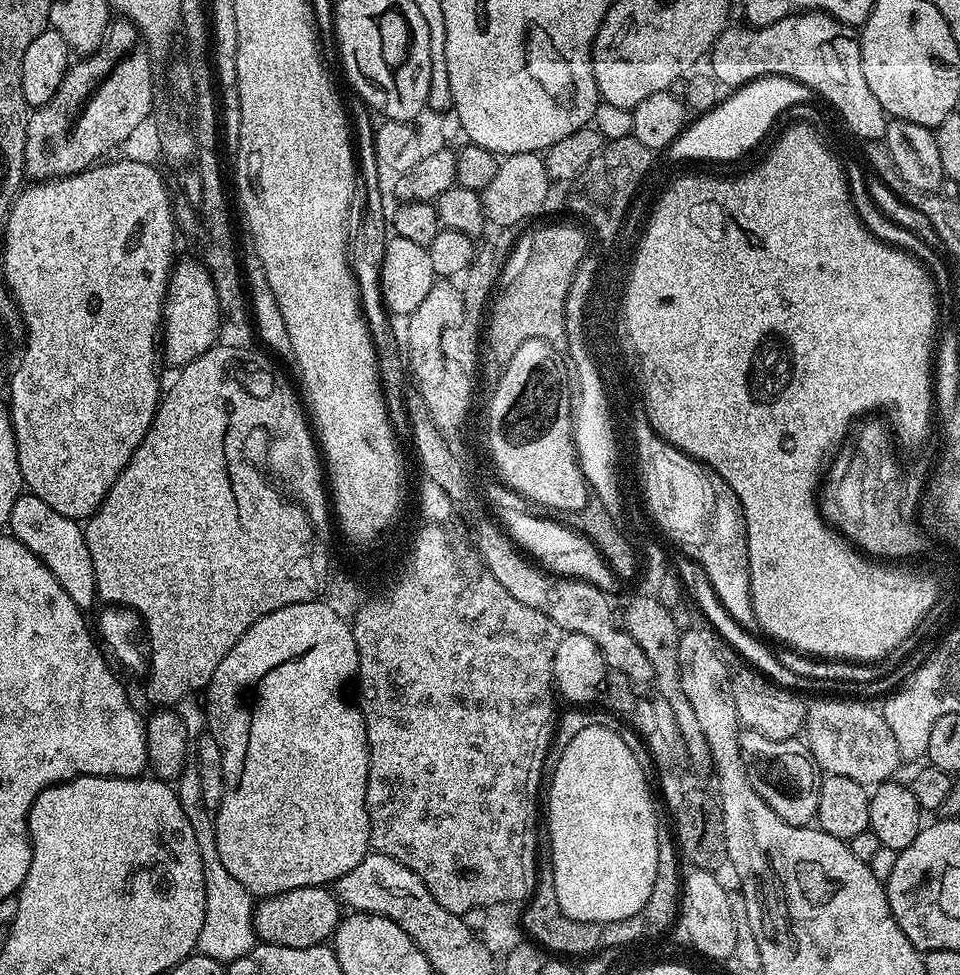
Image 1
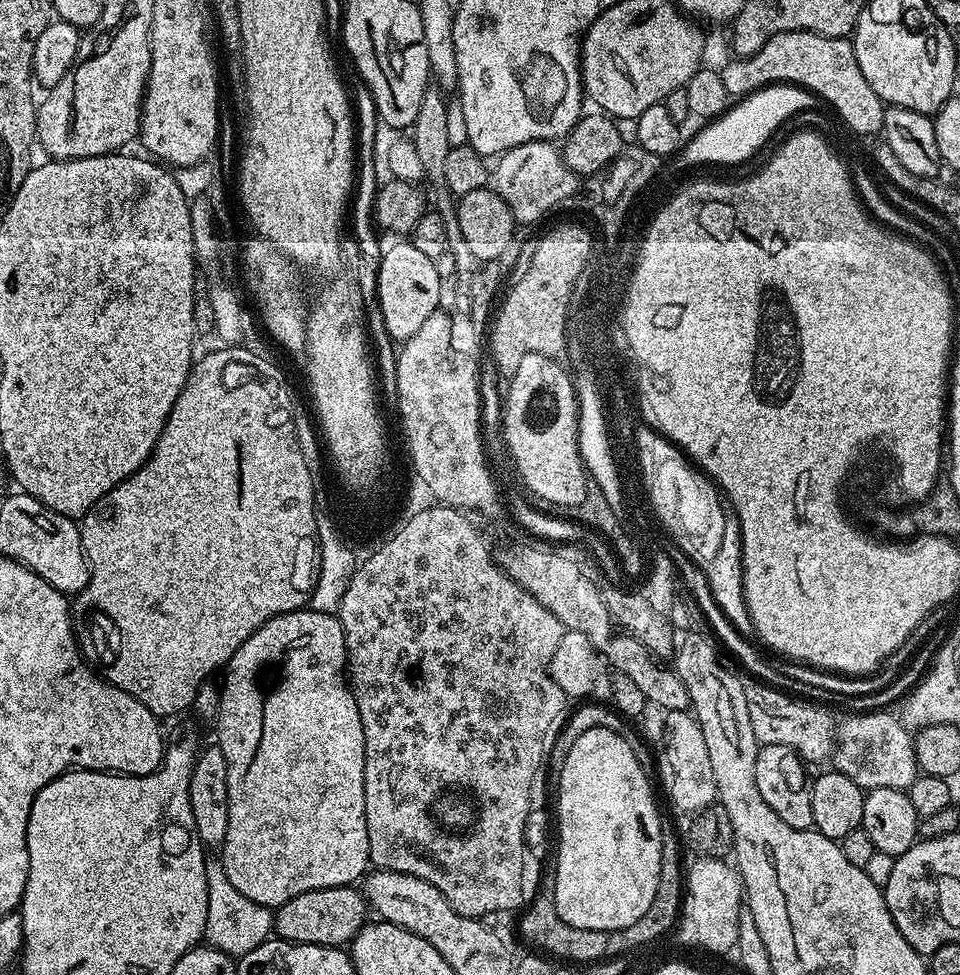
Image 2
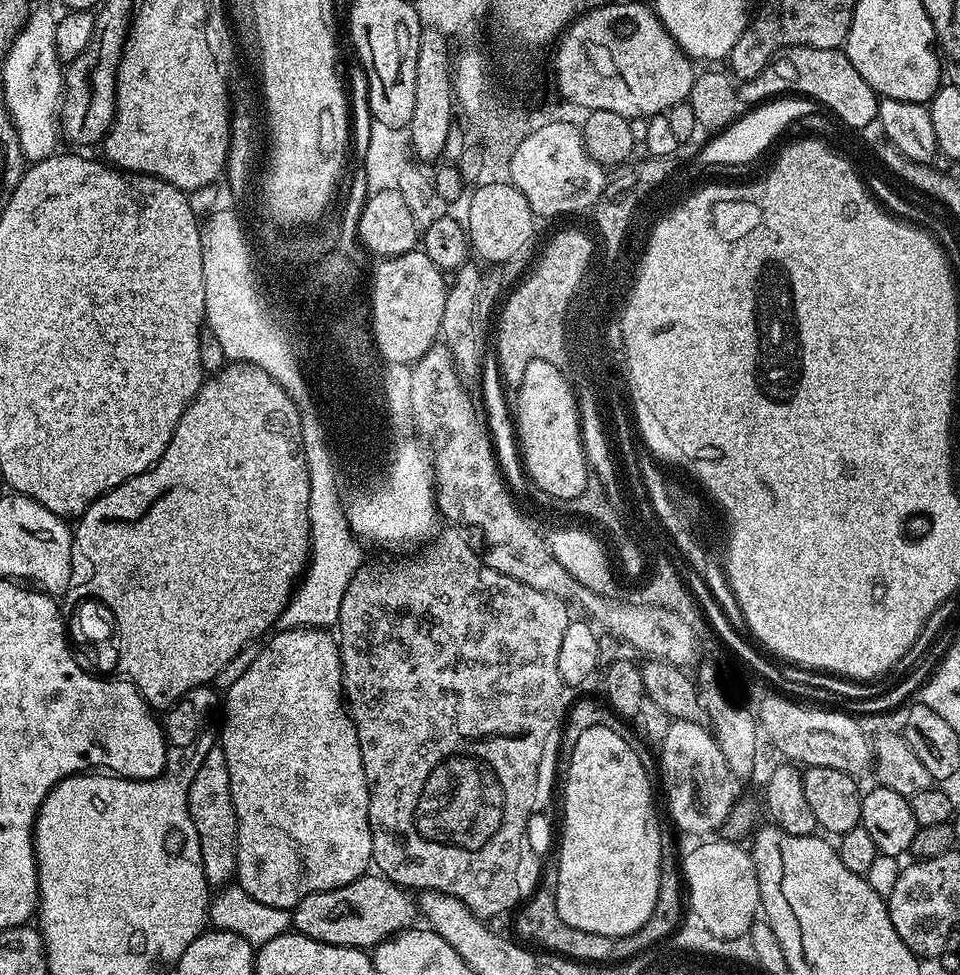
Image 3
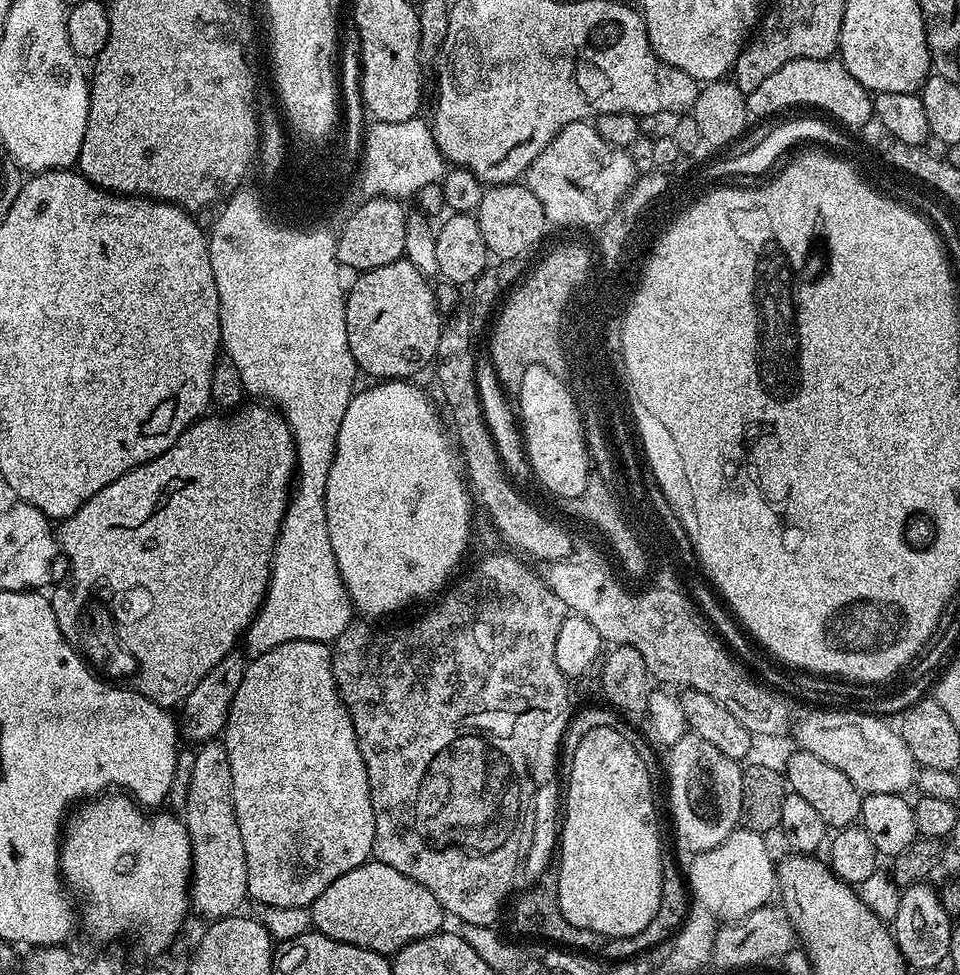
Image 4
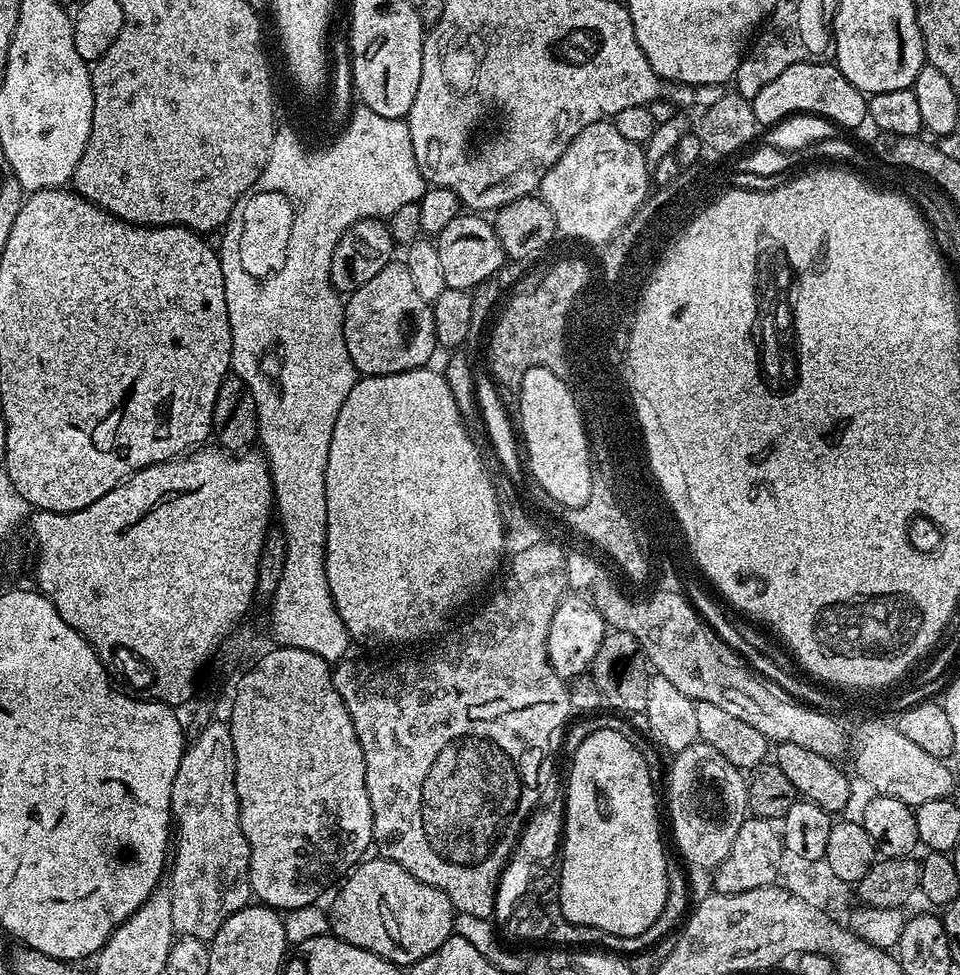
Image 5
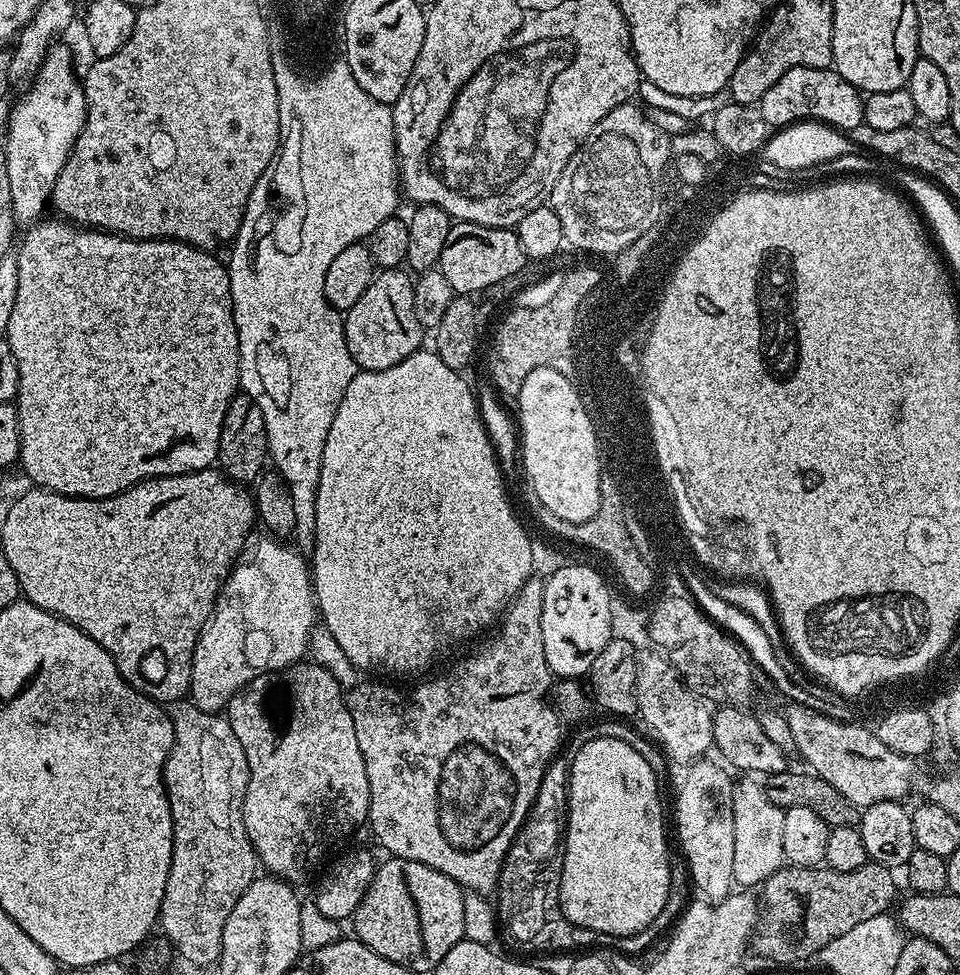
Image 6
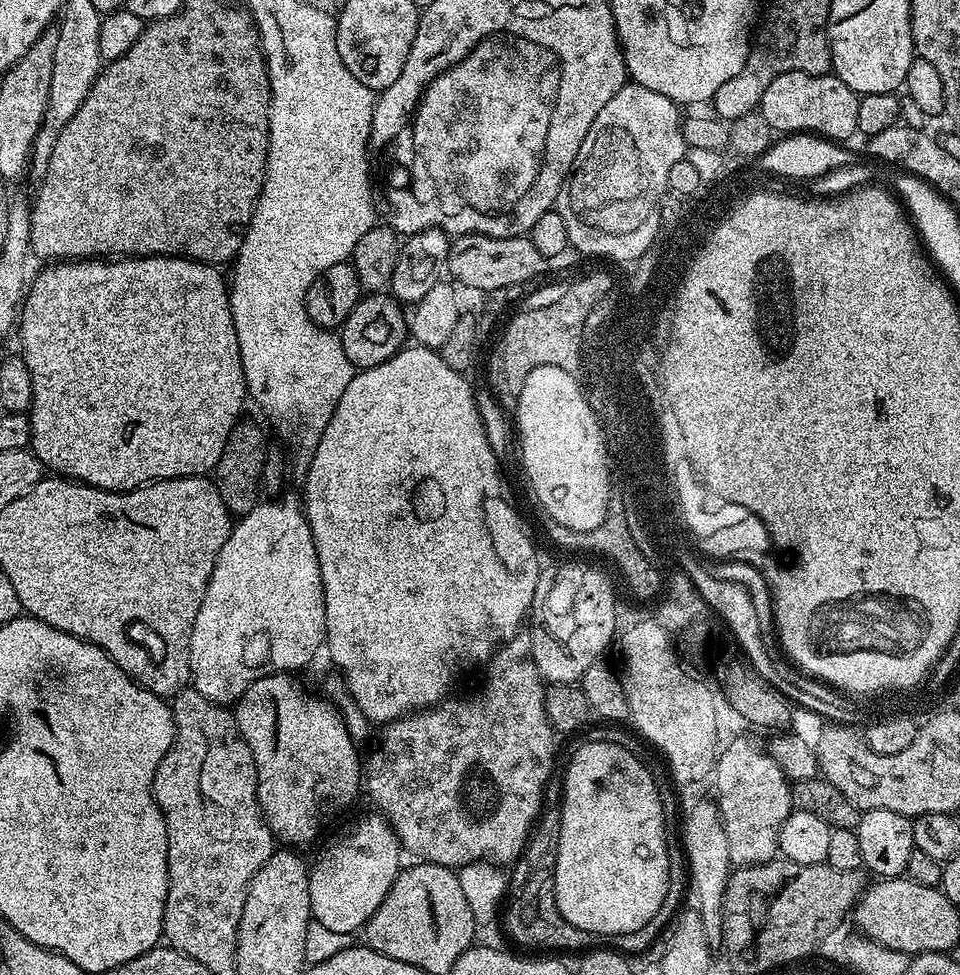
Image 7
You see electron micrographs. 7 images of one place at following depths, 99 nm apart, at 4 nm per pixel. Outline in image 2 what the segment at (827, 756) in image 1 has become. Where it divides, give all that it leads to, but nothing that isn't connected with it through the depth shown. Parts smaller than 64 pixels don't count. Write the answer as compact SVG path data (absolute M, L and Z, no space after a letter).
M888 710L856 712L837 725L833 767L866 792L880 788L907 791L919 775L913 735L904 722L892 714Z

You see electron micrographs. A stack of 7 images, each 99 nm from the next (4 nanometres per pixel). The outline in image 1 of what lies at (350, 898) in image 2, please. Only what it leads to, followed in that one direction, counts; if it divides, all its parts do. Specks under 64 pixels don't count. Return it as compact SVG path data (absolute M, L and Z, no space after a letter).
M306 886L277 896L265 896L252 909L252 929L256 932L257 941L305 950L315 944L331 941L341 919L340 901L324 886Z

